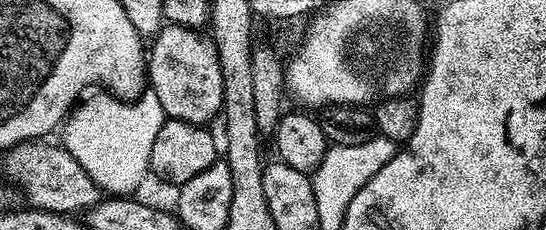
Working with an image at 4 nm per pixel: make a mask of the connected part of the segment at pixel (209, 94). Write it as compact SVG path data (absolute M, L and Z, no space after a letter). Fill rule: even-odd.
M165 23L150 44L150 55L146 60L146 80L150 90L158 94L162 110L169 120L181 120L201 126L211 125L211 120L221 115L224 106L224 87L222 86L222 66L216 53L216 43L203 31L177 24Z

